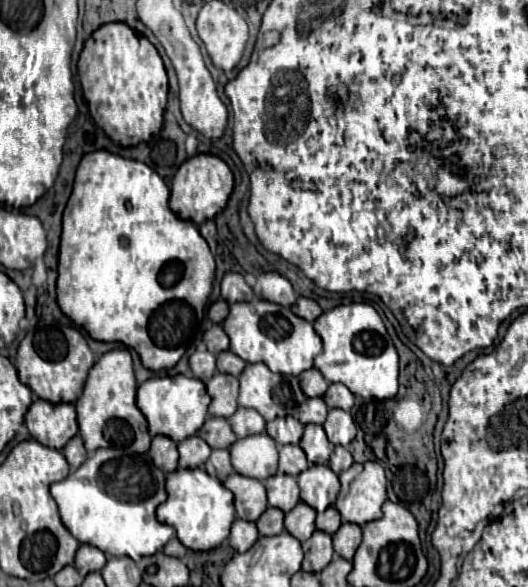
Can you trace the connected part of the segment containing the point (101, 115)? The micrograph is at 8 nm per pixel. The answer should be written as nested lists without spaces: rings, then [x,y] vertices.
[[[124,23],[96,29],[84,43],[78,79],[94,123],[120,147],[132,147],[158,135],[168,95],[168,77],[156,47]]]

